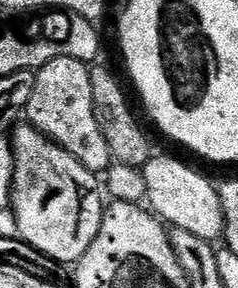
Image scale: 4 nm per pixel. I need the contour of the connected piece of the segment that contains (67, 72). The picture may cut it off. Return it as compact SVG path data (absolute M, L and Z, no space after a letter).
M58 54L55 60L50 60L37 69L34 77L34 89L31 98L24 107L25 119L33 124L39 132L49 136L68 154L75 156L78 161L95 174L105 173L112 163L112 153L104 134L100 130L100 122L96 122L96 110L92 102L92 80L87 61L77 60L69 54Z

